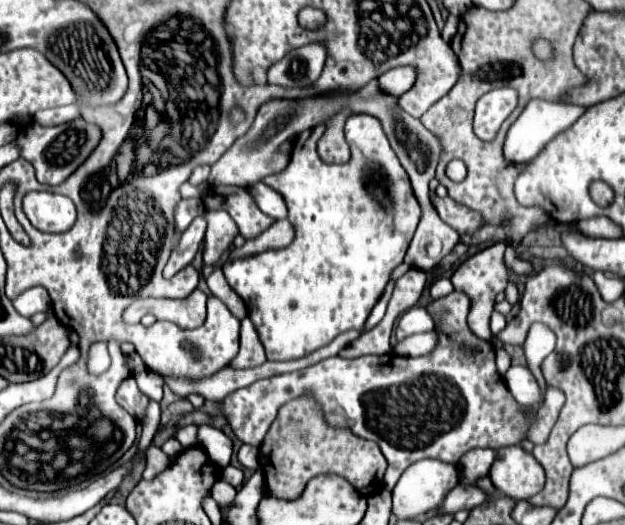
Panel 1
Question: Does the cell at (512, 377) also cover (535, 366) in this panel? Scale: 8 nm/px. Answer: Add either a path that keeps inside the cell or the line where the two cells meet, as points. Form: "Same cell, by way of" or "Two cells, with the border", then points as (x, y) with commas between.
Two cells, with the border (524, 363), (529, 367), (531, 373), (533, 373), (533, 375), (537, 378), (537, 381), (539, 382), (539, 386), (542, 392), (542, 402), (530, 407)

